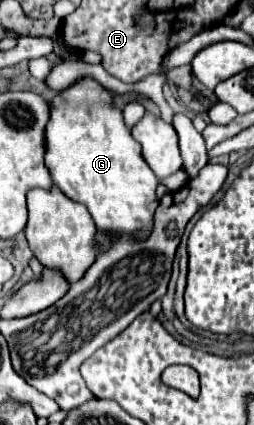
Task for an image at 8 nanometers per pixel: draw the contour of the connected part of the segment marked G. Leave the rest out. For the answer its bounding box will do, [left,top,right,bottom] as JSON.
[45,77,189,239]

